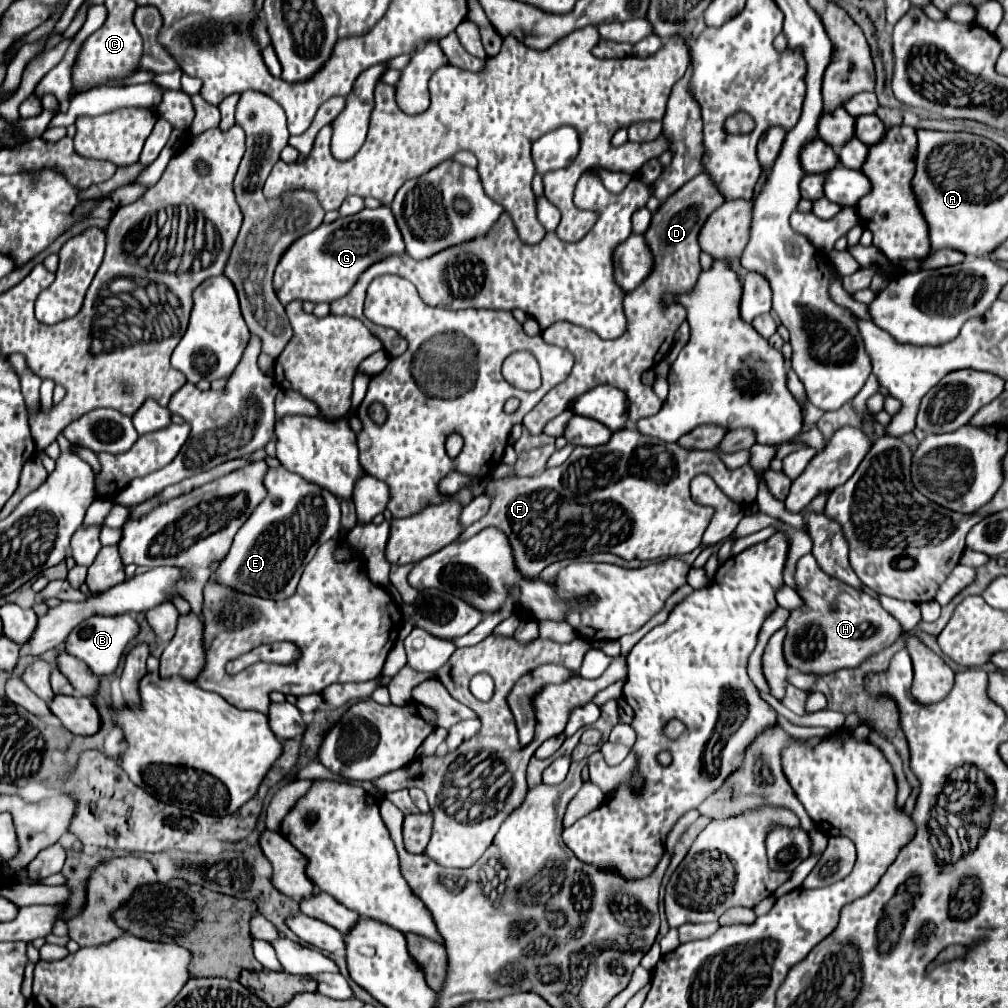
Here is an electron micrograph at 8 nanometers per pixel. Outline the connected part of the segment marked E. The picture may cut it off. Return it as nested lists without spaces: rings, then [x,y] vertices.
[[[269,468],[265,476],[265,486],[269,490],[267,498],[257,506],[257,510],[241,526],[229,554],[219,562],[217,570],[213,570],[211,580],[243,594],[253,594],[269,600],[285,600],[295,592],[299,578],[303,574],[303,568],[305,564],[311,562],[317,548],[339,534],[341,510],[339,510],[339,500],[333,494],[329,494],[317,484],[303,480],[299,474],[293,474],[285,468]]]

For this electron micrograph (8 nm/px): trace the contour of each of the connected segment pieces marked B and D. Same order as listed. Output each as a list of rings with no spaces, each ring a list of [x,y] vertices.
[[[121,614],[121,616],[93,616],[85,622],[81,622],[67,638],[67,652],[73,654],[75,658],[83,660],[93,674],[97,676],[107,676],[113,674],[123,658],[125,648],[129,646],[131,640],[135,640],[141,632],[139,622],[131,614]]]
[[[699,174],[693,180],[689,180],[681,190],[677,190],[671,198],[667,198],[661,208],[653,214],[651,226],[645,232],[647,244],[655,256],[655,270],[653,274],[633,292],[627,292],[625,296],[625,314],[627,314],[627,332],[617,338],[617,340],[601,340],[597,334],[591,330],[585,330],[583,326],[573,326],[566,321],[552,324],[541,332],[543,340],[553,346],[567,348],[575,356],[575,366],[571,376],[551,388],[541,402],[527,412],[523,418],[523,426],[527,422],[527,430],[531,434],[541,434],[545,424],[559,416],[567,406],[577,400],[581,394],[589,392],[593,386],[599,384],[609,384],[619,390],[623,390],[629,398],[629,424],[635,424],[639,418],[653,416],[661,408],[661,400],[653,394],[651,388],[641,384],[641,374],[653,366],[657,366],[673,348],[675,342],[675,332],[679,326],[687,320],[685,318],[685,308],[673,300],[665,304],[665,296],[681,296],[689,292],[701,274],[701,246],[699,246],[699,232],[701,224],[705,224],[705,218],[717,206],[721,206],[725,198],[721,198],[721,190],[709,182],[709,174]]]

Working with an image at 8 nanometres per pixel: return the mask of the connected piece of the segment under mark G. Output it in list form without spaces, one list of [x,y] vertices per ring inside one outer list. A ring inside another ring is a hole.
[[[365,208],[355,216],[321,224],[313,232],[295,240],[275,270],[273,286],[281,304],[289,304],[291,300],[309,300],[313,304],[333,302],[349,294],[357,278],[373,266],[373,262],[381,262],[381,258],[389,258],[393,254],[405,254],[405,242],[391,208]]]

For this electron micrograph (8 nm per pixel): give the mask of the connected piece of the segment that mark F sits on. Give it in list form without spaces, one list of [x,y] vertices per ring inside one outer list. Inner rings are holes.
[[[619,430],[603,446],[595,446],[595,448],[575,446],[575,450],[571,452],[571,456],[563,466],[547,468],[541,476],[533,476],[533,478],[513,476],[513,466],[501,462],[495,468],[493,478],[503,478],[503,480],[491,478],[485,486],[485,494],[491,496],[489,512],[481,520],[477,520],[473,526],[465,528],[457,540],[459,542],[467,540],[487,526],[501,528],[511,540],[517,568],[527,576],[533,576],[533,574],[537,576],[545,566],[557,560],[591,556],[597,552],[611,552],[625,560],[633,560],[633,558],[657,560],[657,558],[689,554],[701,546],[703,532],[707,530],[713,518],[713,508],[691,502],[689,482],[697,474],[709,474],[715,480],[715,484],[725,494],[731,494],[731,500],[737,504],[755,502],[757,480],[749,464],[737,470],[727,470],[721,458],[711,450],[707,452],[685,450],[677,444],[667,444],[667,442],[661,442],[659,438],[643,436],[637,430]]]

